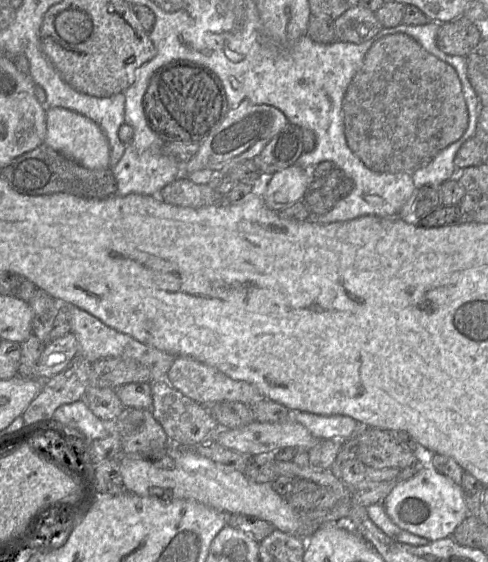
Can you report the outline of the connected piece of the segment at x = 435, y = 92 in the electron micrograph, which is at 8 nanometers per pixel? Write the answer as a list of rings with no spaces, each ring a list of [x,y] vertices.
[[[402,33],[380,38],[368,50],[361,68],[354,75],[346,89],[342,101],[342,117],[348,147],[368,169],[383,173],[413,173],[433,159],[440,151],[459,140],[468,127],[468,109],[462,93],[460,79],[454,68],[428,53],[412,37]]]

